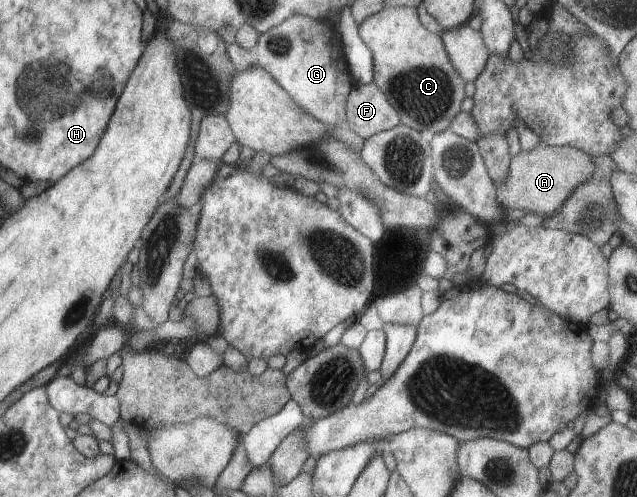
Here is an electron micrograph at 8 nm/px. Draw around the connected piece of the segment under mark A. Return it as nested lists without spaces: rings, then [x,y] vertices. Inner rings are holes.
[[[540,141],[529,152],[520,151],[511,158],[509,175],[497,189],[497,201],[503,208],[523,209],[544,217],[555,215],[581,183],[595,173],[592,156],[571,146],[550,146]]]

